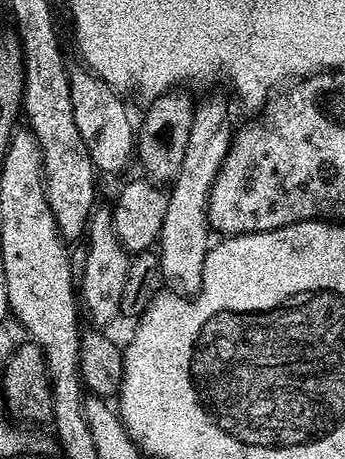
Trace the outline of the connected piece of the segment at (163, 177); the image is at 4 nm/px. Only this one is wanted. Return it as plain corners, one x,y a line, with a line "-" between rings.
174,88
168,90
166,94
161,94
159,97
152,99
148,103
149,108
146,110
145,115
142,116
141,122
139,118
139,125
135,130
135,158
141,161
141,170
146,179
150,182
156,182
158,184
169,184
172,183
173,179
176,178
177,173
179,172
179,168
183,168
183,156
187,152
187,136
191,136
191,120
193,119
193,107
195,105
195,98
192,98
191,95
188,94
188,89
185,88

